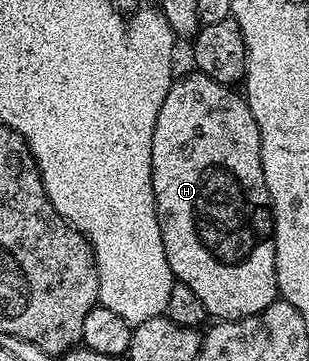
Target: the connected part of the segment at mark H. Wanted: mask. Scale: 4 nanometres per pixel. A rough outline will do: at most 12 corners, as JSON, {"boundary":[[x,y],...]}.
{"boundary":[[177,77],[154,124],[173,279],[213,319],[278,298],[258,124]]}

